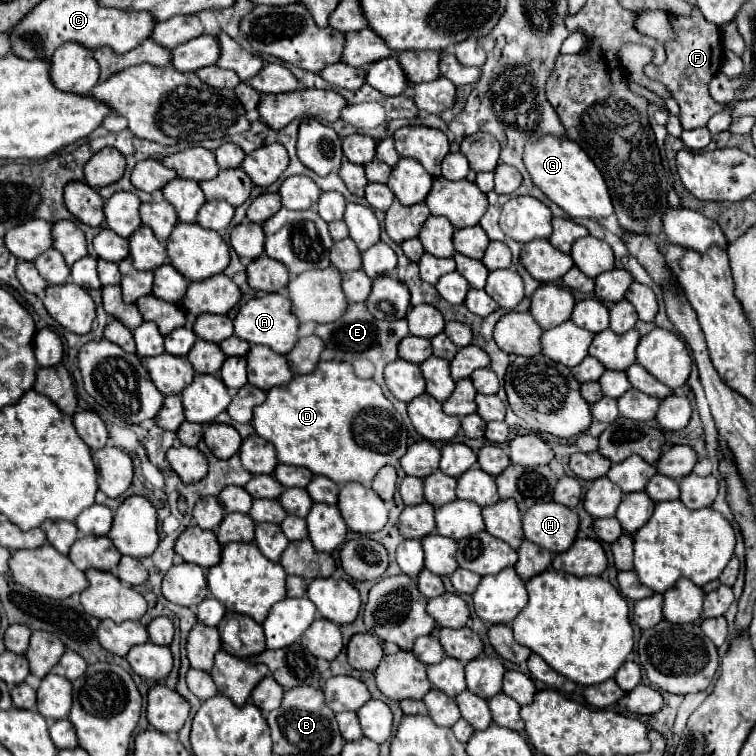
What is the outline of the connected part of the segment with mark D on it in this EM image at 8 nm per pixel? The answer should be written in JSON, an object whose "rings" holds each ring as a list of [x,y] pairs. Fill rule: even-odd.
{"rings":[[[320,361],[312,373],[272,387],[266,401],[254,407],[252,425],[276,447],[280,463],[302,465],[338,485],[350,481],[370,485],[384,465],[396,463],[406,453],[408,439],[402,415],[384,397],[382,387],[356,377],[352,365],[344,361]]]}

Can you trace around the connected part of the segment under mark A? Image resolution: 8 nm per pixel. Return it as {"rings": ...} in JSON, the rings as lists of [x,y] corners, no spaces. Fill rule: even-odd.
{"rings":[[[266,293],[262,297],[250,299],[244,307],[240,307],[240,311],[234,319],[234,333],[248,343],[266,345],[272,351],[286,355],[288,349],[292,349],[292,345],[296,345],[296,341],[298,341],[298,325],[300,323],[294,315],[290,299],[282,293]]]}

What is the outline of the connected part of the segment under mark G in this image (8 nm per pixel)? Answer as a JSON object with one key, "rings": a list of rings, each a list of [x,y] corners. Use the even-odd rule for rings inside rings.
{"rings":[[[542,137],[540,141],[526,145],[524,163],[534,185],[540,187],[546,197],[562,207],[570,217],[606,219],[614,213],[602,173],[574,141],[568,141],[566,137]]]}

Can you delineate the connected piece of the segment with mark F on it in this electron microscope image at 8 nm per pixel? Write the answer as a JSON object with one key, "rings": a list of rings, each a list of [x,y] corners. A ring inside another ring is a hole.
{"rings":[[[694,9],[692,17],[670,17],[672,27],[676,29],[676,41],[666,47],[666,61],[662,65],[646,65],[644,73],[650,79],[656,79],[668,87],[672,97],[680,105],[680,123],[684,129],[698,129],[708,123],[708,119],[720,111],[726,111],[724,103],[716,103],[710,93],[708,85],[712,77],[720,71],[722,59],[722,39],[718,25],[712,25],[704,19],[704,15]]]}

